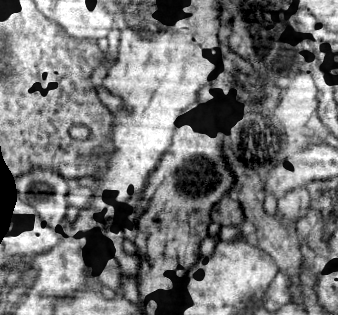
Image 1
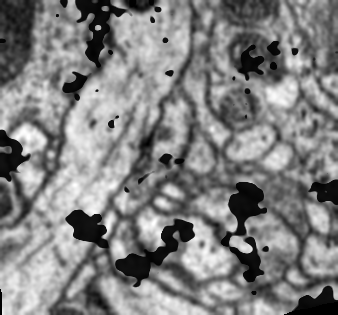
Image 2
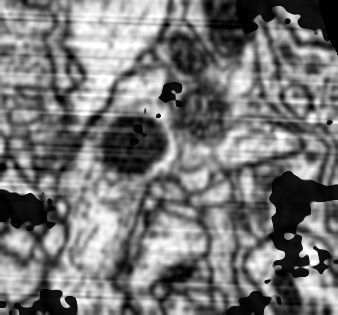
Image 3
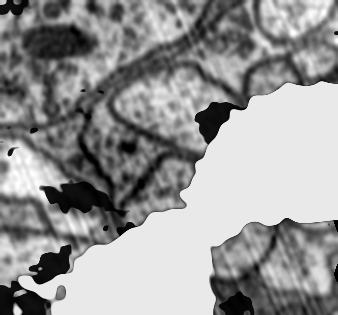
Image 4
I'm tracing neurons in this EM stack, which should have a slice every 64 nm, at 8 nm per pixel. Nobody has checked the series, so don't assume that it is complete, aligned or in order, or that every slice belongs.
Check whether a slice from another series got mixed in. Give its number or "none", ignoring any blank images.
4

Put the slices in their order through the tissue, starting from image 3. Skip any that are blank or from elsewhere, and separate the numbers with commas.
3, 1, 2

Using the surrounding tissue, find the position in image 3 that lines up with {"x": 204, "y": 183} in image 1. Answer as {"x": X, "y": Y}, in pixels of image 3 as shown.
{"x": 141, "y": 151}

